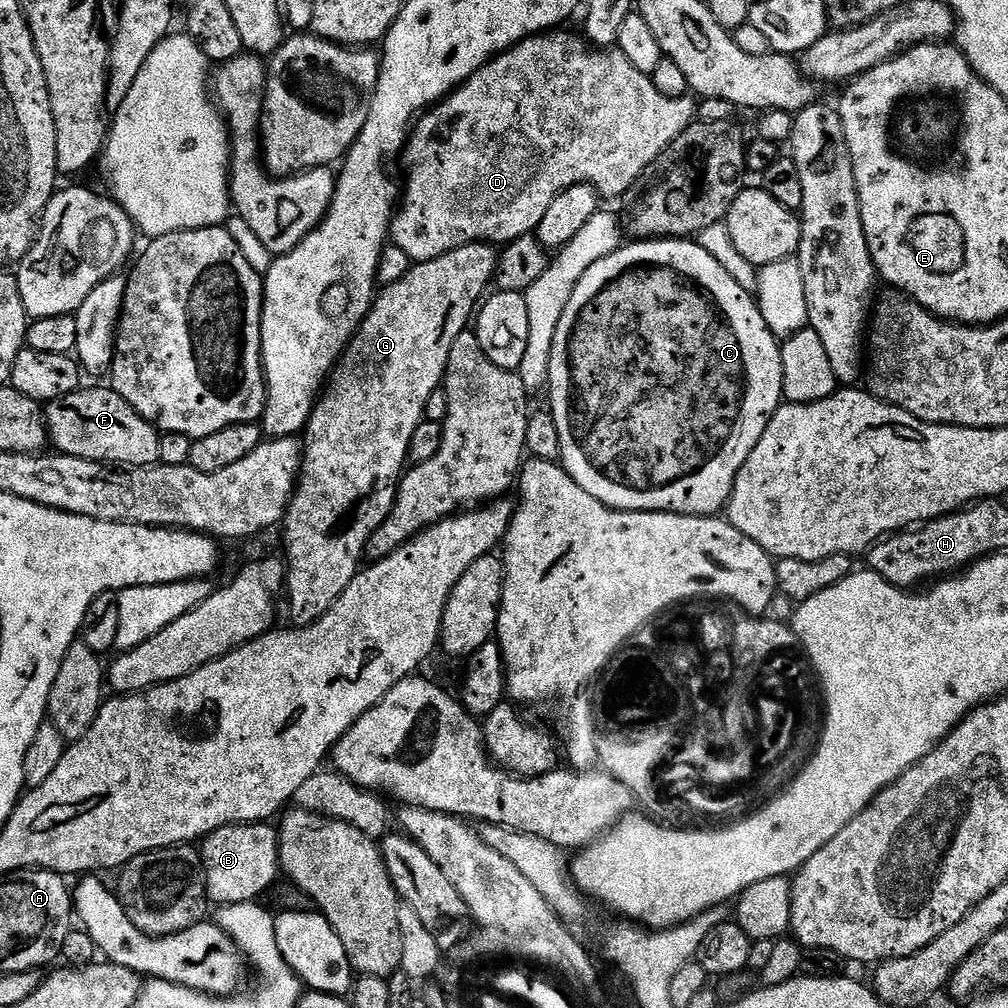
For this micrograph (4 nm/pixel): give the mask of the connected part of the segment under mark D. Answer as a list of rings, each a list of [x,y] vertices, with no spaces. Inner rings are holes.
[[[552,30],[547,34],[530,36],[515,44],[513,48],[507,48],[486,66],[477,70],[466,83],[444,97],[439,104],[427,109],[415,121],[402,153],[404,172],[408,175],[404,184],[402,180],[402,203],[396,215],[392,217],[390,229],[391,243],[406,250],[406,254],[413,262],[442,258],[442,254],[450,254],[462,246],[471,244],[503,246],[512,240],[533,235],[542,218],[546,218],[546,210],[550,210],[550,202],[554,202],[558,194],[570,190],[572,186],[589,184],[601,197],[623,197],[632,189],[637,178],[697,119],[698,104],[691,95],[680,96],[677,100],[666,98],[654,86],[651,75],[639,72],[630,62],[630,58],[626,58],[626,54],[618,50],[597,50],[589,45],[587,39],[579,35],[571,36],[564,31]]]

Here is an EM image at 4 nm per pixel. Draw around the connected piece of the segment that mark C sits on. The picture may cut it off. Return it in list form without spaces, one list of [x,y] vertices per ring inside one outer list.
[[[657,238],[631,243],[625,243],[614,254],[594,262],[594,266],[590,266],[590,270],[586,270],[586,274],[582,276],[582,282],[578,282],[578,286],[574,286],[574,294],[570,294],[570,306],[566,306],[566,314],[562,314],[562,322],[558,322],[558,334],[554,334],[554,350],[550,350],[550,370],[548,371],[546,393],[548,392],[549,398],[552,399],[550,413],[557,424],[558,438],[561,442],[559,459],[562,461],[563,468],[570,474],[570,478],[574,478],[574,482],[578,482],[578,486],[582,486],[582,490],[586,490],[586,494],[590,494],[590,498],[598,498],[598,502],[602,502],[608,508],[616,508],[620,512],[677,512],[679,516],[716,516],[727,509],[732,487],[738,478],[738,470],[742,470],[746,458],[750,458],[750,450],[754,450],[754,446],[758,446],[758,438],[762,438],[770,418],[784,400],[782,358],[780,357],[782,344],[779,339],[776,341],[776,336],[772,333],[767,318],[764,317],[767,315],[762,311],[757,297],[751,292],[742,290],[742,286],[738,286],[738,282],[734,282],[734,278],[730,278],[730,274],[726,274],[726,270],[722,270],[720,263],[714,258],[710,258],[710,254],[706,254],[706,250],[702,250],[700,243],[693,242],[688,238]]]

